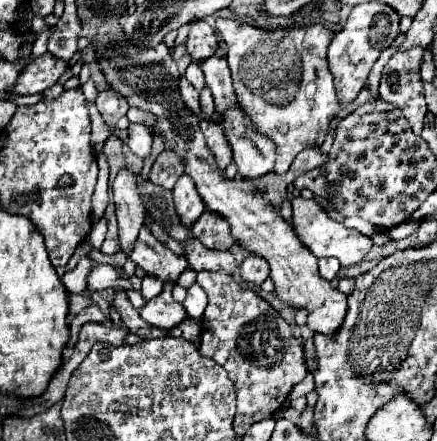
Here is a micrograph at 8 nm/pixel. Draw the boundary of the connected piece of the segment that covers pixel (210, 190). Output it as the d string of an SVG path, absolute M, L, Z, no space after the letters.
M104 25L100 27L98 35L94 37L94 45L98 51L100 67L116 91L136 91L142 93L140 107L144 111L150 111L158 117L156 133L164 135L166 147L174 149L180 157L186 161L184 173L190 175L196 183L196 189L206 203L206 207L214 213L224 215L230 221L234 239L250 249L252 253L264 257L270 263L270 277L276 285L276 295L294 307L306 307L308 309L308 327L316 333L332 335L344 315L346 315L346 295L340 291L334 291L330 281L324 281L318 275L318 259L300 243L296 231L292 225L288 225L280 215L280 205L286 199L286 187L292 183L298 175L324 165L326 155L320 147L308 147L300 151L288 169L288 173L268 173L260 179L228 179L228 183L220 183L226 179L226 175L216 167L216 161L212 153L206 147L204 135L198 127L200 117L192 115L186 105L182 103L178 95L178 69L170 55L170 49L160 43L154 49L136 49L130 45L122 33L120 25Z

